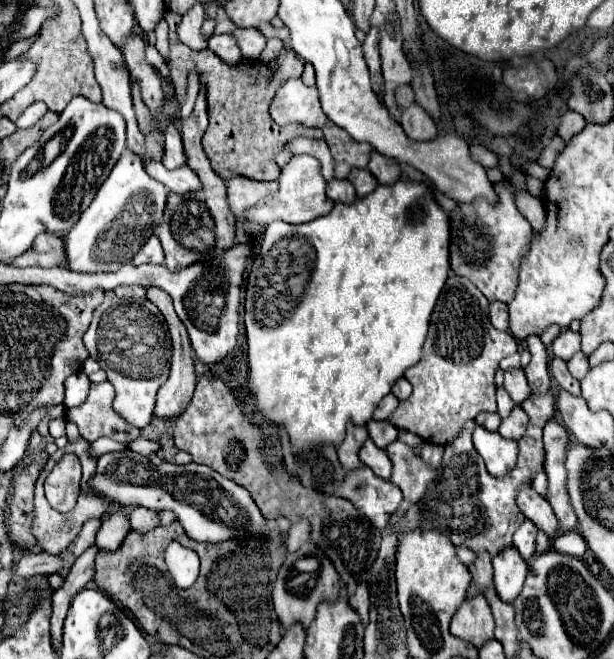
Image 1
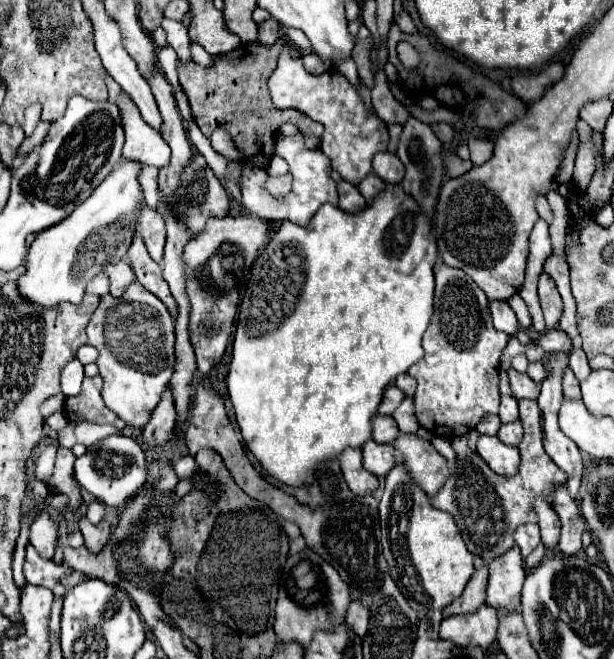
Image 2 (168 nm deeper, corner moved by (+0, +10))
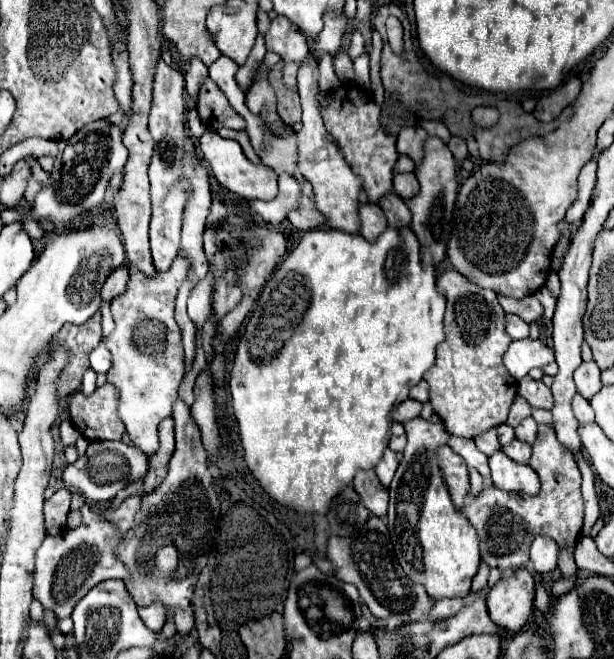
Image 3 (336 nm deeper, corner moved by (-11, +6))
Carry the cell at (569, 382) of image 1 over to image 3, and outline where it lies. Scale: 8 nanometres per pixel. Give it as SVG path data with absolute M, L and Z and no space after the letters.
M579 393L573 397L573 411L575 411L575 417L577 417L577 421L579 421L581 425L583 425L583 423L591 423L591 421L595 419L589 401L587 401L583 395L579 395Z

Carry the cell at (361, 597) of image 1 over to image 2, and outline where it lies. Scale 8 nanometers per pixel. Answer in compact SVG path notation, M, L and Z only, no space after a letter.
M352 601L346 613L346 625L350 631L354 631L358 637L364 637L368 631L368 609L362 605L362 601Z

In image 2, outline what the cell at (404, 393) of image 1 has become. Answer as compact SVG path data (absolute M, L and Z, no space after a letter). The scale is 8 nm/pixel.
M404 373L404 375L398 375L398 379L396 379L396 387L400 387L400 389L406 393L406 397L414 397L416 381L414 381L408 373Z

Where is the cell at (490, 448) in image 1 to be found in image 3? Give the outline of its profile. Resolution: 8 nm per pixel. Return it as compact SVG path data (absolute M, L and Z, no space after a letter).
M501 449L489 457L493 485L503 491L517 491L535 495L539 491L539 475L523 463L513 461Z

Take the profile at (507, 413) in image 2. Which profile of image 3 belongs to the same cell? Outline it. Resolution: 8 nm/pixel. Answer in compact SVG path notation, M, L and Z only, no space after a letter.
M525 417L525 419L515 427L515 435L517 435L521 441L533 443L533 441L535 441L535 429L537 429L535 419L533 419L533 417Z

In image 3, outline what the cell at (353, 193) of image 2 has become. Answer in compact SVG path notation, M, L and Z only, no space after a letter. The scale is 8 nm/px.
M361 203L359 205L359 219L361 219L359 233L367 241L375 241L387 229L387 219L377 203Z

